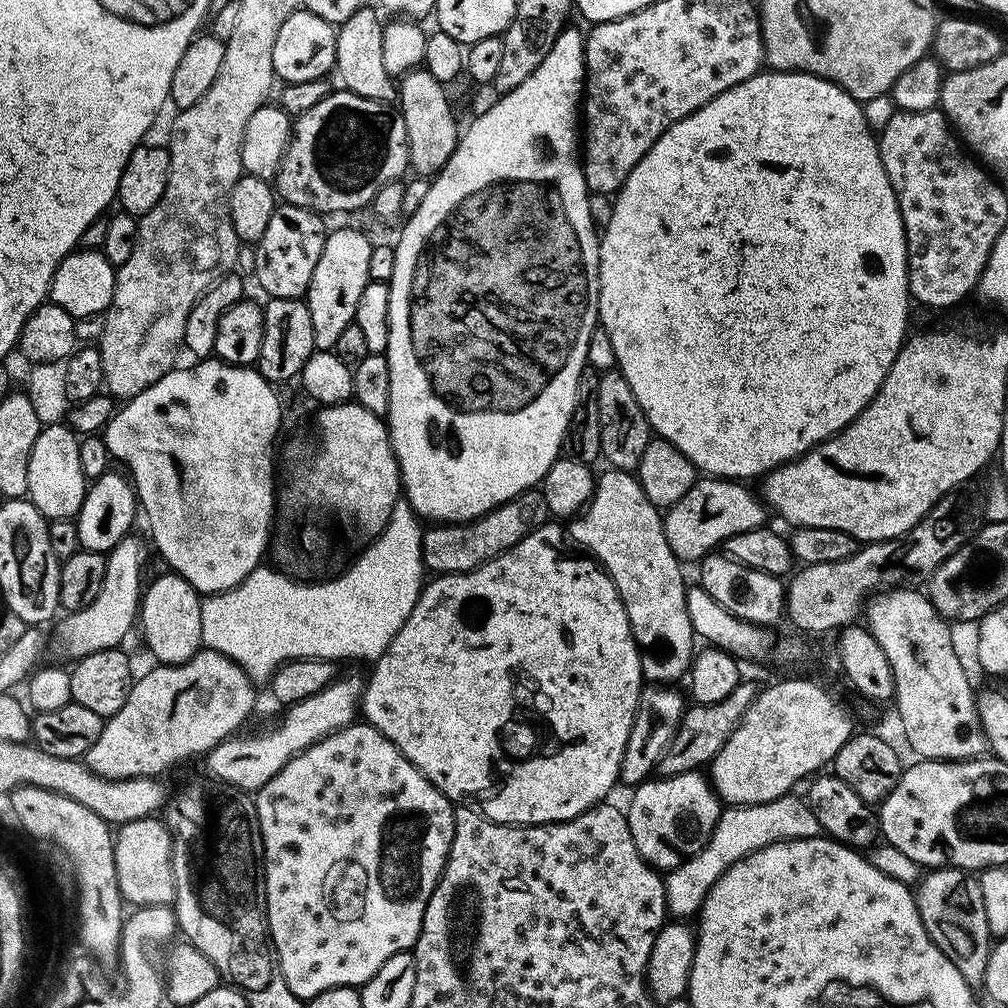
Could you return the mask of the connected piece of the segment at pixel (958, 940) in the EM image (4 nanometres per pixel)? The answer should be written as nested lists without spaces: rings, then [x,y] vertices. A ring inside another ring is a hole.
[[[933,868],[923,873],[922,879],[915,885],[914,895],[922,922],[938,950],[942,950],[946,958],[954,962],[958,974],[962,974],[968,985],[979,985],[986,974],[990,951],[990,914],[982,902],[979,879],[963,868]]]

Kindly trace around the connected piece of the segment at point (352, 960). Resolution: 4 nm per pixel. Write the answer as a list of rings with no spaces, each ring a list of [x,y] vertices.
[[[353,722],[290,758],[276,774],[259,788],[254,796],[260,833],[264,843],[264,885],[268,907],[268,934],[280,966],[284,987],[301,998],[311,998],[338,986],[362,986],[390,958],[409,951],[422,930],[428,899],[444,873],[448,851],[454,838],[456,813],[453,801],[443,796],[417,768],[405,758],[398,746],[390,742],[377,728],[367,722]]]

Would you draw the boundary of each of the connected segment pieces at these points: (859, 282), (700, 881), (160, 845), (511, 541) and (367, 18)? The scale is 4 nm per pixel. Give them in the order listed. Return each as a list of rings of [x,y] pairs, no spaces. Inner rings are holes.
[[[761,70],[746,82],[718,94],[718,98],[714,98],[710,102],[706,102],[706,106],[694,110],[694,114],[671,124],[660,135],[658,142],[654,142],[654,146],[650,146],[650,150],[642,158],[642,162],[638,162],[638,166],[634,166],[634,170],[630,170],[626,182],[620,187],[619,192],[615,193],[610,204],[608,223],[603,225],[600,236],[600,315],[598,320],[606,330],[606,334],[610,334],[610,342],[614,346],[616,355],[616,368],[624,375],[626,382],[630,382],[630,390],[634,390],[634,398],[638,398],[638,406],[642,406],[653,433],[659,439],[678,446],[678,450],[682,450],[682,454],[686,454],[686,458],[697,470],[712,478],[727,478],[737,482],[751,481],[751,476],[763,478],[779,464],[788,464],[790,461],[796,460],[803,452],[809,452],[815,444],[821,444],[823,440],[829,440],[832,436],[838,435],[847,424],[854,422],[854,418],[858,418],[858,414],[862,414],[862,410],[874,398],[874,394],[878,394],[882,382],[888,376],[890,366],[894,366],[900,349],[906,343],[906,337],[910,332],[908,329],[908,304],[910,305],[906,234],[902,226],[902,214],[898,210],[896,195],[890,186],[890,178],[886,178],[886,170],[882,166],[877,137],[868,128],[861,101],[849,96],[845,88],[840,88],[832,80],[815,76],[809,72]]]
[[[796,794],[781,796],[780,799],[771,800],[765,804],[734,804],[725,807],[721,811],[706,846],[702,846],[702,850],[698,850],[698,854],[689,856],[687,860],[681,862],[679,866],[671,869],[664,876],[664,889],[666,890],[666,902],[668,903],[667,911],[671,915],[672,912],[676,915],[673,917],[688,918],[684,916],[690,915],[691,912],[693,915],[699,909],[701,902],[704,901],[706,894],[710,890],[710,886],[714,886],[714,882],[718,882],[718,878],[722,874],[726,874],[726,870],[730,870],[730,866],[734,866],[734,862],[762,850],[768,844],[777,844],[780,840],[814,838],[821,835],[821,832],[822,829],[818,818],[814,818],[814,814],[808,809],[807,803],[801,797],[799,800]]]
[[[160,818],[135,820],[115,829],[116,873],[120,894],[132,906],[171,905],[176,899],[172,873],[172,833]]]
[[[529,490],[504,504],[499,504],[494,510],[466,524],[442,524],[429,527],[421,538],[425,569],[429,573],[441,576],[452,576],[455,572],[473,572],[488,560],[493,560],[496,556],[518,546],[522,538],[526,538],[534,530],[549,523],[549,520],[550,513],[543,491]]]
[[[375,7],[359,8],[346,22],[339,25],[336,33],[335,75],[340,75],[343,91],[353,92],[362,98],[392,102],[398,96],[398,84],[382,66],[382,34],[384,24],[381,13]]]

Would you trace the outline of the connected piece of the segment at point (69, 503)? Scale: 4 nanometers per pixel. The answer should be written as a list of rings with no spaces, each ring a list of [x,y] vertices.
[[[67,423],[41,427],[38,442],[30,450],[30,486],[27,499],[48,520],[71,520],[79,512],[86,481],[82,474],[82,462],[78,462],[80,440]]]

